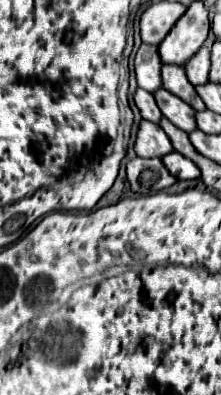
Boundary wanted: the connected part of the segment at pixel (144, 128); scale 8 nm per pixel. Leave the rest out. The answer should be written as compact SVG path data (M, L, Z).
M150 121L140 123L134 149L140 157L162 157L162 155L174 151L174 147L172 147L168 135L162 131L162 127L156 123L150 123Z

